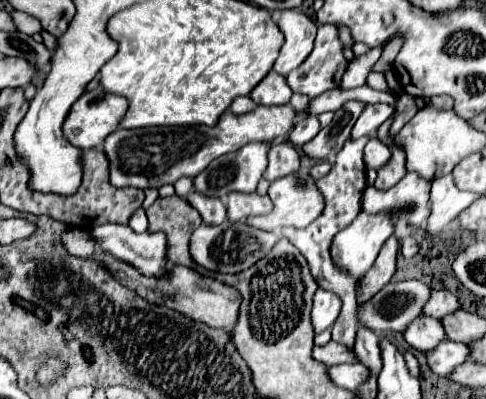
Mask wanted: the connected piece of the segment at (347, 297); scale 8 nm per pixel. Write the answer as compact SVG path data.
M362 136L358 140L348 140L344 144L344 148L336 154L336 162L332 164L332 170L324 178L316 180L316 188L320 190L320 194L326 200L326 206L324 206L322 214L316 218L316 222L312 222L306 228L282 228L284 238L288 238L306 256L312 276L318 282L318 286L334 292L342 300L342 312L332 326L332 340L338 340L350 348L352 348L352 338L356 336L356 326L358 326L356 324L356 278L350 276L344 268L334 264L334 260L330 256L330 244L332 244L334 236L344 226L348 226L360 212L360 200L366 190L366 166L364 166L366 142L368 142L368 136Z

